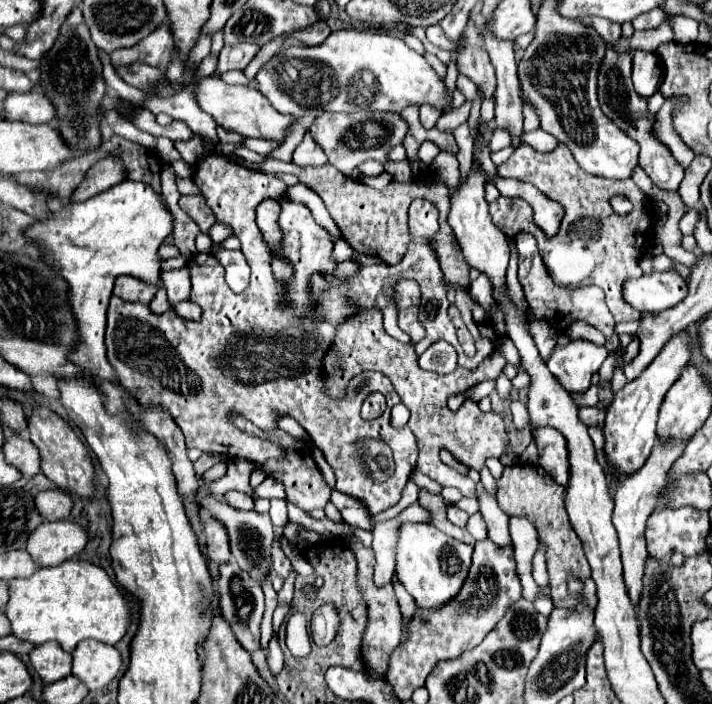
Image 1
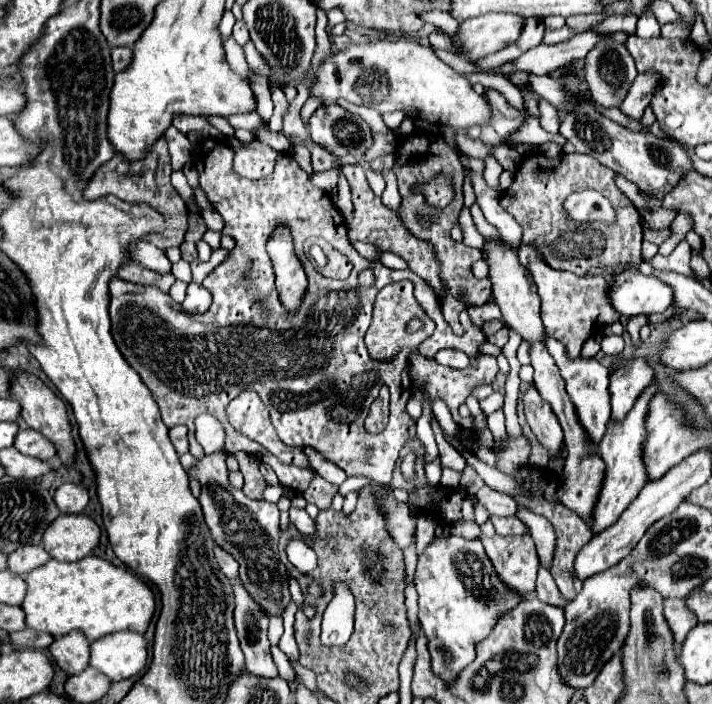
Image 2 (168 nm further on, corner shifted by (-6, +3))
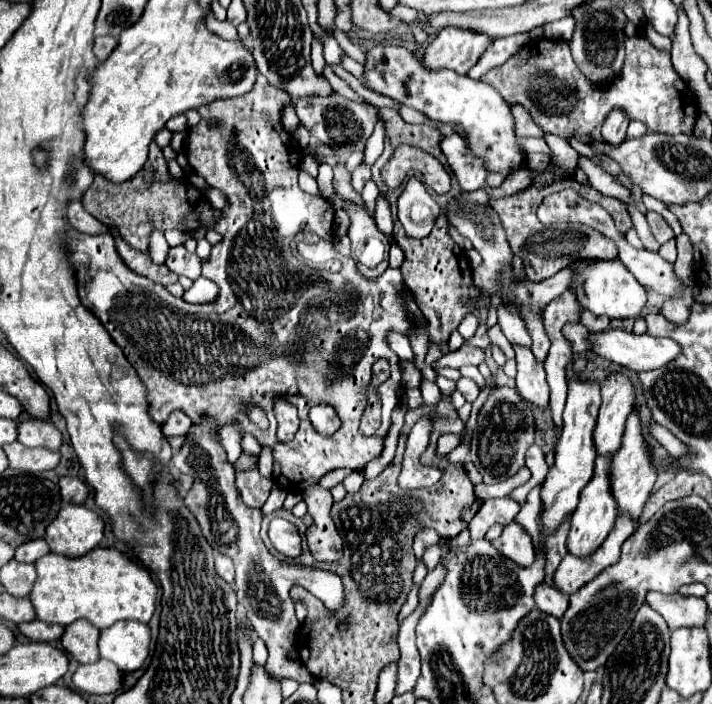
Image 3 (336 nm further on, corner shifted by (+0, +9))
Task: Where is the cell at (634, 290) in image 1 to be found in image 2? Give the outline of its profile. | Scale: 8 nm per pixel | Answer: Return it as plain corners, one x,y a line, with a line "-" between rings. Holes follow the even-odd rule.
624,270
614,276
608,298
612,308
626,318
638,314
658,314
670,308
674,302
666,284
658,282
654,276
644,276
632,270

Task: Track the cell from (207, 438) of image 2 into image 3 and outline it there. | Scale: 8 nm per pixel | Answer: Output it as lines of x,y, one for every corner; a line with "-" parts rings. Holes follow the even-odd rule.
252,468
252,470
238,470
236,472
236,486
238,486
238,492
242,496
242,500
252,506
252,508
262,508
268,494
270,494
270,488
272,488
272,480
264,478
258,468

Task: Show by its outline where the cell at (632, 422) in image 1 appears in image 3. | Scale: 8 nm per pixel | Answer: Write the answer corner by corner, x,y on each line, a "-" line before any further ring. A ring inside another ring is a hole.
612,456
608,458
596,458
594,462
594,476
592,482
588,482
588,486
582,490
580,494
580,502
578,508
574,510
572,516
572,528
568,534
568,550
576,556
588,556
592,554
608,536
608,532
614,528
614,522
618,518
618,502
616,498
612,498
612,482
610,482
610,464
612,464

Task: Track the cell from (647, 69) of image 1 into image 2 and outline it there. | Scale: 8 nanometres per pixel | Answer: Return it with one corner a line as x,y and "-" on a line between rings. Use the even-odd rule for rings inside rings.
636,76
628,96
620,104
620,110
632,120
640,120
646,106
650,104
648,100
650,100
652,90
654,90
654,76

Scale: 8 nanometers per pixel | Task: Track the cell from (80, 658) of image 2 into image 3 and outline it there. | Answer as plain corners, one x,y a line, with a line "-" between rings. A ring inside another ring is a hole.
76,620
72,626
64,628
60,636
60,646
78,662
78,664
92,664
98,656
98,640
100,630
96,630
88,620

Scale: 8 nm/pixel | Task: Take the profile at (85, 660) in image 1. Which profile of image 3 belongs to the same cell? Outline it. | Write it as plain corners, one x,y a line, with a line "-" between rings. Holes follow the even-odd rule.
116,622
100,632
100,656
118,666
118,670
138,670
150,652
150,628
140,622

